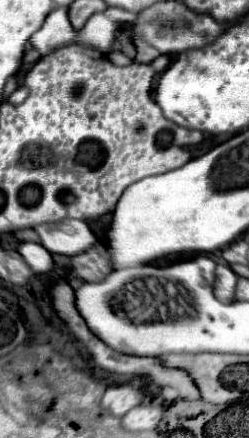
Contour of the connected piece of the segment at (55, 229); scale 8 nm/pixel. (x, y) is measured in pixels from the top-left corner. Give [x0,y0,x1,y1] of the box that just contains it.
[36,219,96,255]

